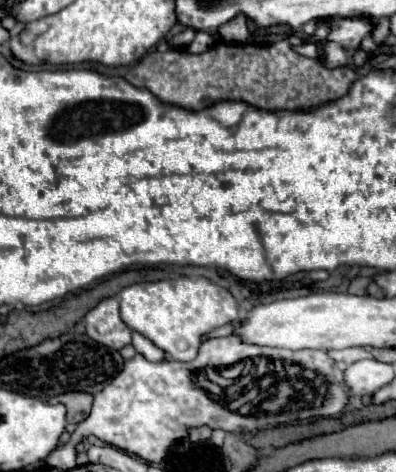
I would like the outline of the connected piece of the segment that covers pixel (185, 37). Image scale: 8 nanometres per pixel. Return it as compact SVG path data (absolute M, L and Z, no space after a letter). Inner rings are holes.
M186 28L186 30L182 30L180 34L172 36L172 38L168 40L168 44L170 44L172 48L186 48L186 46L194 40L194 36L196 36L196 32L194 32L192 28Z

